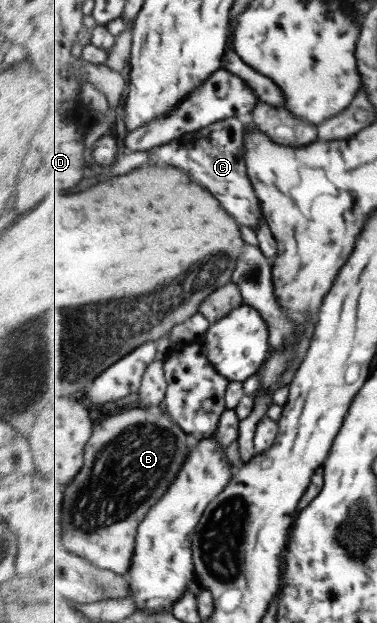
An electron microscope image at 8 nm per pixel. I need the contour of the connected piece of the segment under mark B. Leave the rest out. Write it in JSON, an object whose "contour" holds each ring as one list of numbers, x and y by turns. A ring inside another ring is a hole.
{"contour":[[132,408,108,418,106,426,104,422,98,424,87,445,86,466,65,490,62,508,65,552,87,558,98,568,128,575,140,524,179,478,191,452,188,449,188,433,169,415,165,416,154,408]]}

